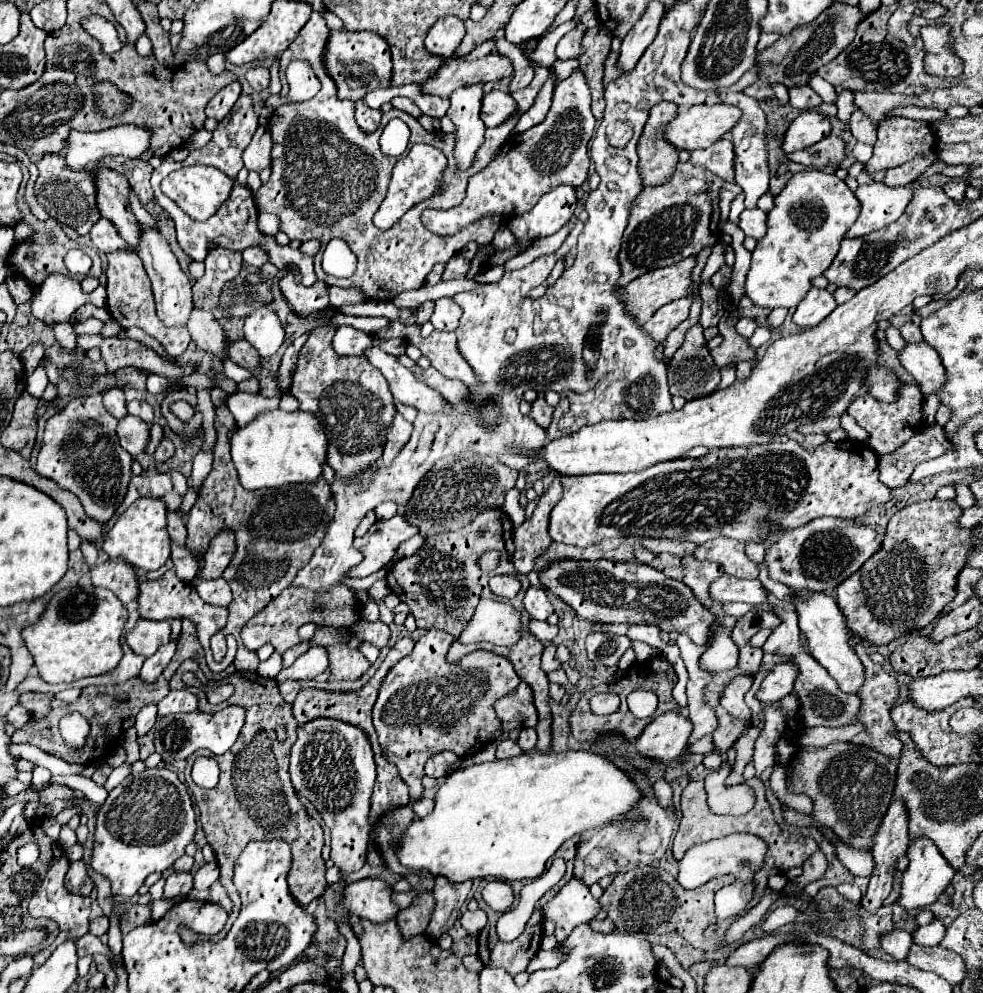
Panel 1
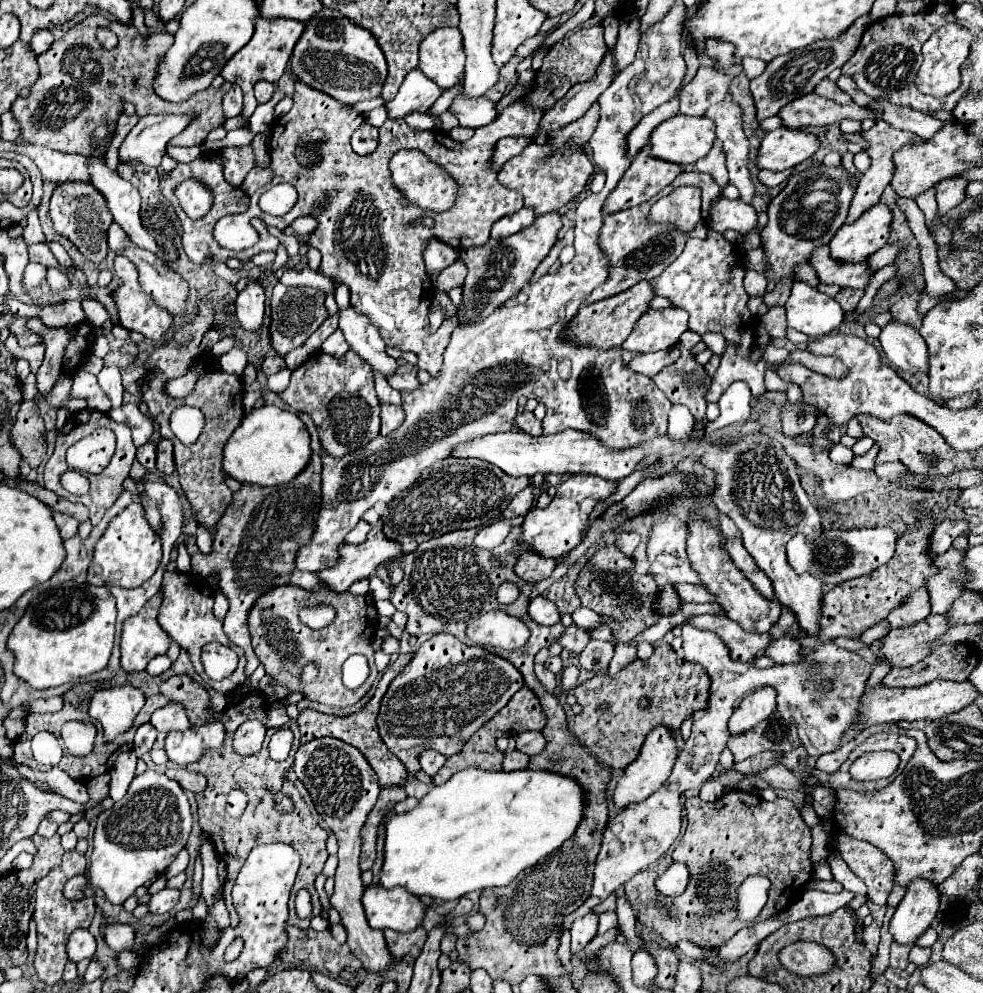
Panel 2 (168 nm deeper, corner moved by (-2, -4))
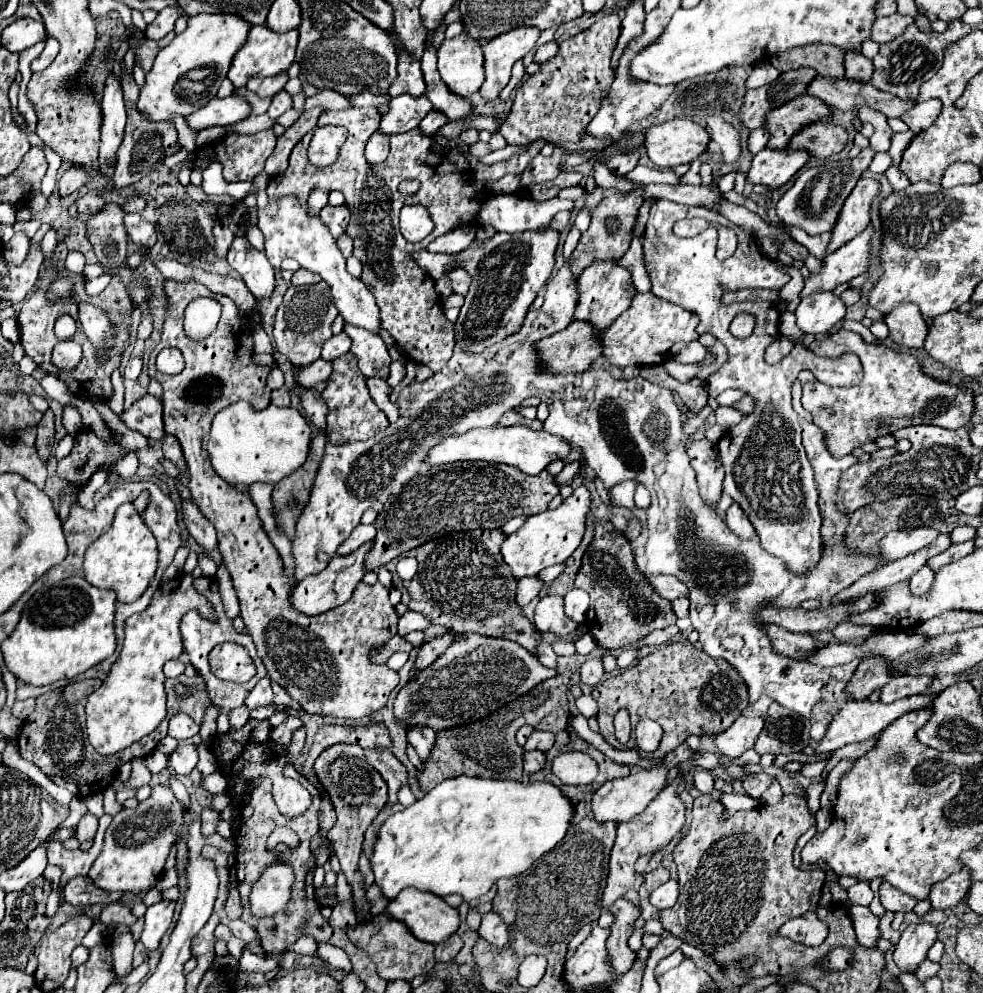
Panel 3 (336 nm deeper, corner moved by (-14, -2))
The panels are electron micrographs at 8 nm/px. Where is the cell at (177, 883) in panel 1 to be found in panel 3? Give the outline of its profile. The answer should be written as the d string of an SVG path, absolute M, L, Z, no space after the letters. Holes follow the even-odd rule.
M159 901L151 907L147 907L145 929L141 933L141 943L145 945L145 949L155 951L159 947L161 937L165 935L165 931L171 925L173 909L175 909L175 901Z

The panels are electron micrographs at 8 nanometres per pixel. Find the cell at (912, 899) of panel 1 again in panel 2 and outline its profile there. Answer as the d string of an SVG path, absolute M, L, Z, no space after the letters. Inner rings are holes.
M917 877L907 885L907 893L901 899L893 919L891 935L897 943L913 943L931 925L937 915L941 895L937 885L929 879Z

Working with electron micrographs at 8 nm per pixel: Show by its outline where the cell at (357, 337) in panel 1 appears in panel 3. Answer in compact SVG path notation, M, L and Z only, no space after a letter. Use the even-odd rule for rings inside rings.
M339 333L339 335L333 335L331 339L327 339L325 341L325 345L323 345L323 351L321 351L321 357L323 359L327 359L327 361L333 361L333 359L337 359L339 355L343 355L343 353L347 353L349 351L349 347L351 347L351 339L349 339L349 335L347 333Z

